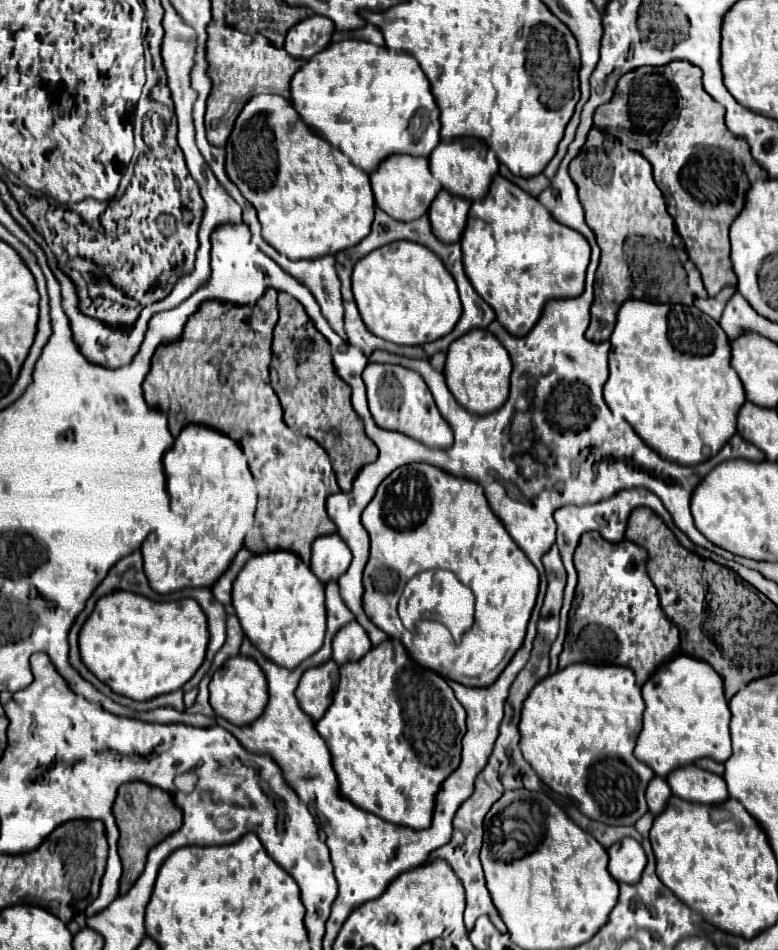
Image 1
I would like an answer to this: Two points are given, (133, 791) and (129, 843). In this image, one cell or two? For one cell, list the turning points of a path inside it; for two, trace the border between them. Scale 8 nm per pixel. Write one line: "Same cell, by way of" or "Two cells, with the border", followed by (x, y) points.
Same cell, by way of (138, 817)

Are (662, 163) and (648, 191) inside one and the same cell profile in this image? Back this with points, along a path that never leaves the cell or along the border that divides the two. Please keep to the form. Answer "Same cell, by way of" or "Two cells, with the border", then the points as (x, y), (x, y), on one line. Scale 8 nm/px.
Two cells, with the border (627, 146), (633, 151), (638, 151), (646, 160), (650, 161), (654, 180), (666, 199), (668, 212), (674, 217), (675, 221)

